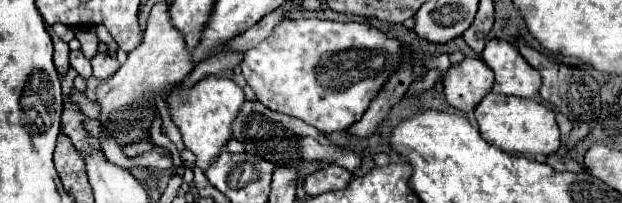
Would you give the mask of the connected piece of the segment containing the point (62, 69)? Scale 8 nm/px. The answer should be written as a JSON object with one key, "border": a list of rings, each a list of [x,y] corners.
{"border":[[[47,27],[47,31],[51,33],[51,37],[53,37],[53,45],[55,45],[55,55],[53,55],[55,67],[57,67],[59,75],[65,77],[67,71],[69,71],[69,47],[67,47],[67,43],[63,43],[63,41],[59,41],[59,39],[55,37],[55,33],[53,33],[51,27]]]}

